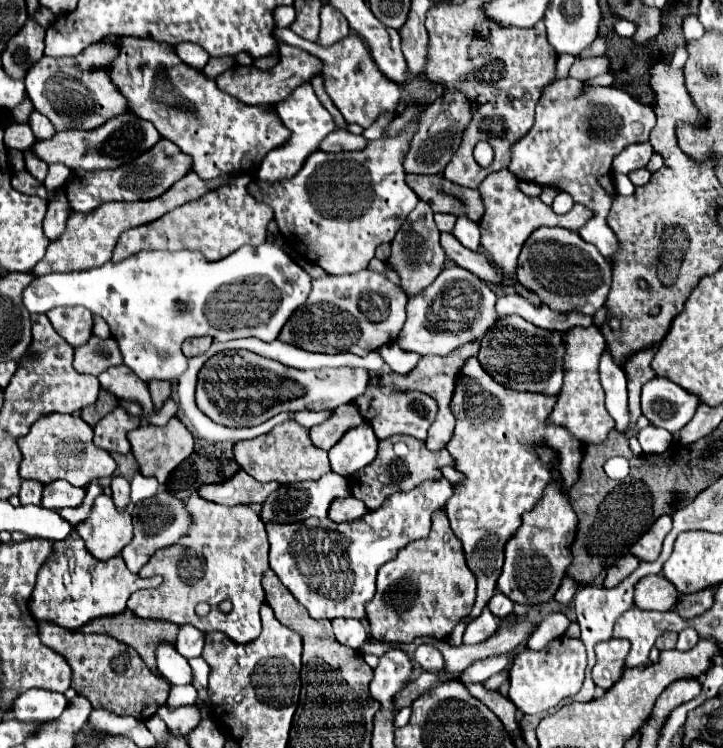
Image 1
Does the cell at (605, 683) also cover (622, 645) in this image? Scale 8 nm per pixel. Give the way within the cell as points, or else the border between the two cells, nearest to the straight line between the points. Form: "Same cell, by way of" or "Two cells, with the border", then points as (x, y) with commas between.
Same cell, by way of (596, 677), (606, 661), (613, 657)

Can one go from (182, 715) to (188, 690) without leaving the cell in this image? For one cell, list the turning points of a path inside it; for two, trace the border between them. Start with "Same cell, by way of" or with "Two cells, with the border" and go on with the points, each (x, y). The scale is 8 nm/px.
Two cells, with the border (167, 703), (170, 707), (196, 704)

